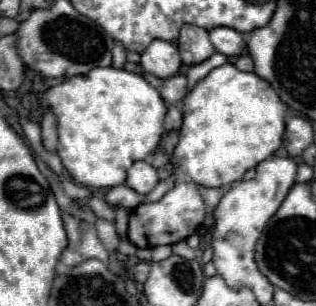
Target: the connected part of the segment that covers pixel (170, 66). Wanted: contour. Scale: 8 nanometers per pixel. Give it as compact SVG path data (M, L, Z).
M153 40L141 54L141 66L145 72L157 78L171 78L181 68L181 56L175 44L165 40Z

